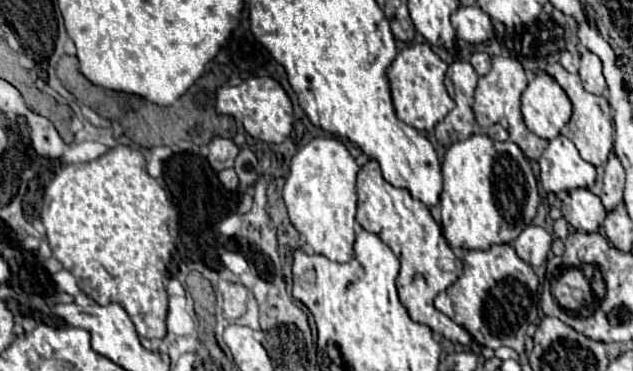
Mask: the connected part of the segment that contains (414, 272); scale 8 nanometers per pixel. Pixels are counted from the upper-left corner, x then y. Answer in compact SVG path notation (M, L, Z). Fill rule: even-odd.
M371 159L357 175L357 221L365 231L375 233L385 245L394 252L400 261L397 291L401 303L407 307L413 321L429 325L433 331L439 331L443 337L451 339L453 343L471 343L471 335L465 327L451 321L447 315L435 309L433 299L441 289L447 289L451 283L457 281L457 257L453 255L449 243L445 241L441 227L431 217L429 209L411 199L405 189L395 189L385 183L379 163ZM433 231L433 235L429 235ZM445 261L455 263L455 271L447 271Z

